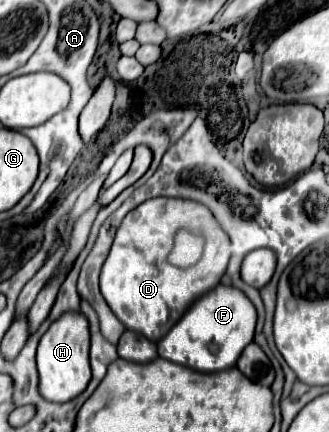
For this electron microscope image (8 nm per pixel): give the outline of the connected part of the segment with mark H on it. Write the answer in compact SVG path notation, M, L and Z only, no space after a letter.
M64 313L50 329L42 335L38 343L36 363L38 363L38 385L40 395L52 403L66 403L78 397L90 381L90 363L88 363L90 333L88 321L82 313Z

